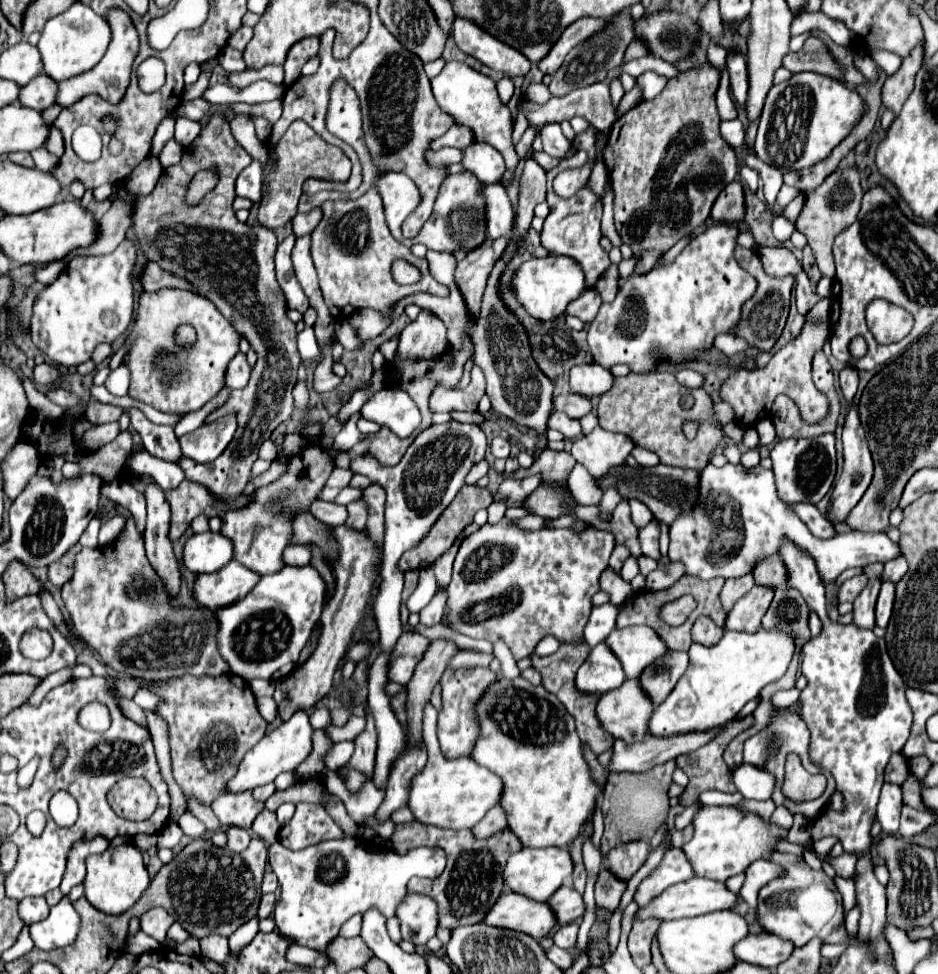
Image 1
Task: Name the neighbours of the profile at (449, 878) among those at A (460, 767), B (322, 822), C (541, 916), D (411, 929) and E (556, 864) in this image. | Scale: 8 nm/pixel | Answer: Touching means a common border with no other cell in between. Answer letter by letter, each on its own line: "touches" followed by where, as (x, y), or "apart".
A: touches (442, 826)
B: apart
C: touches (493, 905)
D: touches (432, 899)
E: touches (505, 866)

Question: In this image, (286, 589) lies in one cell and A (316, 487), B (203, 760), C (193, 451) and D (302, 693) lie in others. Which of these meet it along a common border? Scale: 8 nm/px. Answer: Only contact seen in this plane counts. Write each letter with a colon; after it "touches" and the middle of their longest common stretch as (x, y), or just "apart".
A: touches (273, 573)
B: touches (240, 675)
C: apart
D: touches (287, 675)

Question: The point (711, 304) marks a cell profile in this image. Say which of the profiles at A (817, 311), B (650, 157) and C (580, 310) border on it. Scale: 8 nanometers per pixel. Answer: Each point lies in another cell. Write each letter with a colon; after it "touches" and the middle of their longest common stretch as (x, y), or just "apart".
A: apart
B: touches (648, 270)
C: touches (595, 315)

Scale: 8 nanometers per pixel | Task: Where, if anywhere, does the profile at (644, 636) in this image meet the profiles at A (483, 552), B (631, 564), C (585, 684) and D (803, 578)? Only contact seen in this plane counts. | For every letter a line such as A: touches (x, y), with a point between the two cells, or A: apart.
A: apart
B: apart
C: touches (616, 656)
D: apart

